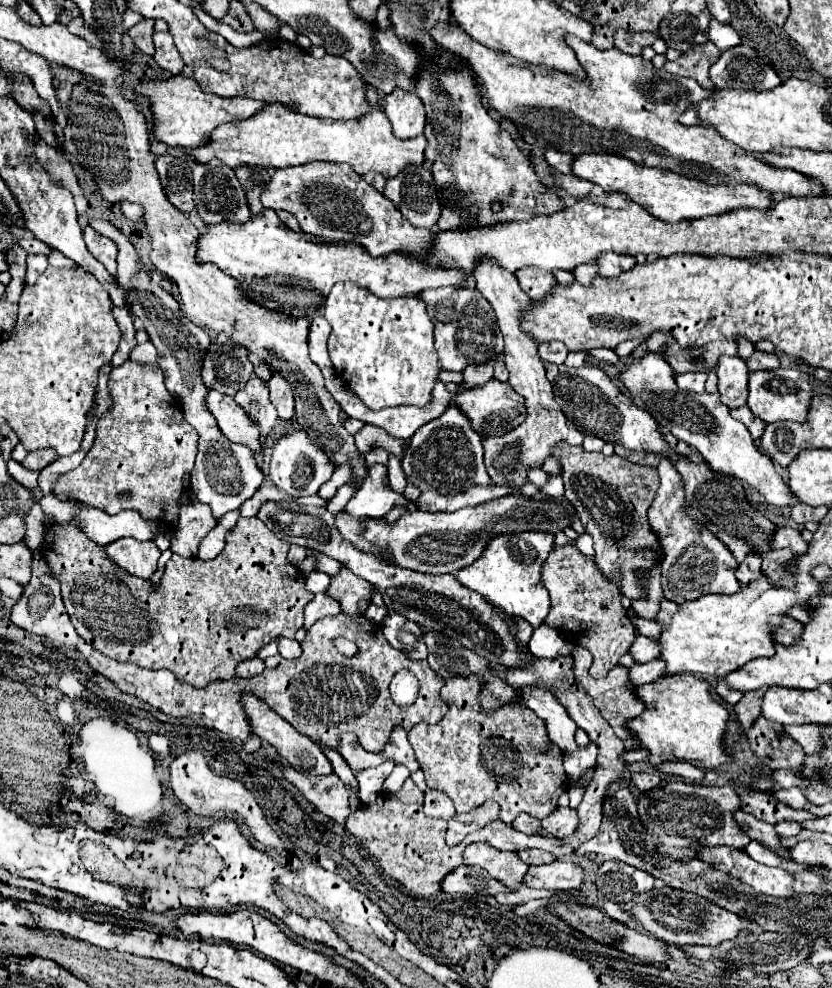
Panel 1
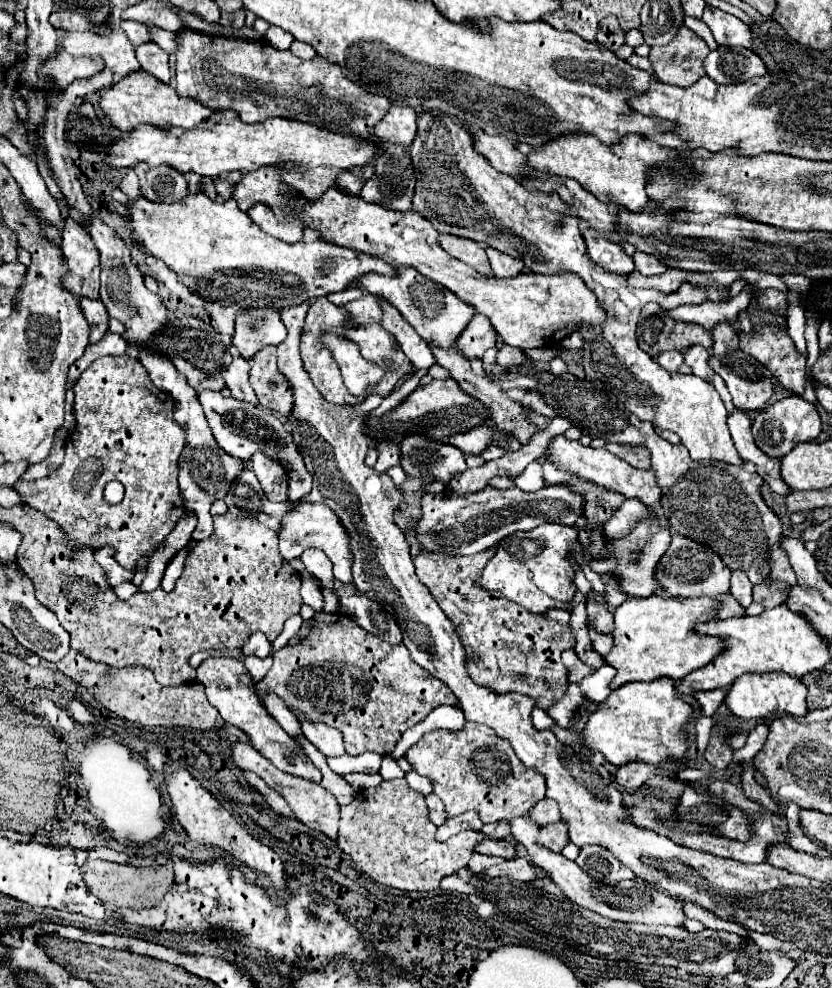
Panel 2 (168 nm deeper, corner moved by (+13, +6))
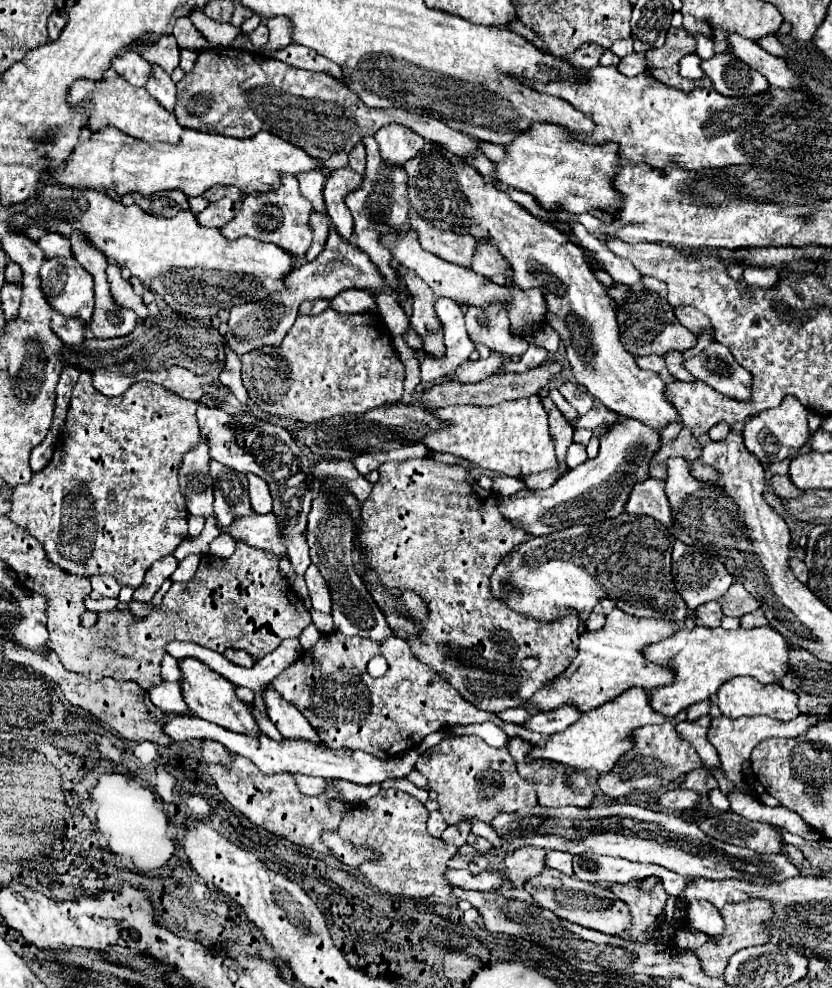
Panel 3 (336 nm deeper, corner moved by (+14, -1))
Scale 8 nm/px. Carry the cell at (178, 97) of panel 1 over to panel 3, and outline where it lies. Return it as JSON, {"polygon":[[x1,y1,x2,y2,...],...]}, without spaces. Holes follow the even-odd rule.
{"polygon":[[120,76,104,78,100,82,76,80,72,84,72,90,68,90,66,102,72,110,80,110,84,108,84,102,90,102,90,114,88,114,86,126,92,132,110,124,110,126,116,126,126,136,132,136,144,142,170,142,170,144,176,144,180,140,180,132,184,132,184,128,176,122,176,116,172,112,166,112,156,100,148,96,144,88,136,88]]}

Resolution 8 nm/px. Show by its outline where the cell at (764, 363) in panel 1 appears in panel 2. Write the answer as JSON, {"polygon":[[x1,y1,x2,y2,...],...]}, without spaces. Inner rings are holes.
{"polygon":[[725,323,717,325,713,329,713,355,721,357,729,351,737,351,739,349,739,335]]}

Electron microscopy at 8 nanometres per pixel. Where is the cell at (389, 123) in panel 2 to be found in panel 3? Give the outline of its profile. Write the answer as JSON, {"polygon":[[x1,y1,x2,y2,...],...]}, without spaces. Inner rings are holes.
{"polygon":[[400,124,380,128,374,138,380,144,380,154,384,156,384,160,396,166,404,166,404,162,414,158,426,144,422,136]]}

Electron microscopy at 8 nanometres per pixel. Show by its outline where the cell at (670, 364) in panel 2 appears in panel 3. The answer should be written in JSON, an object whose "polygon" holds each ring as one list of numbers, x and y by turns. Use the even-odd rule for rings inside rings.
{"polygon":[[658,354,638,356,638,358,636,358,636,364,638,364,638,368,642,368,642,370,652,370,652,372,660,372,662,368,666,368,664,360,660,360]]}

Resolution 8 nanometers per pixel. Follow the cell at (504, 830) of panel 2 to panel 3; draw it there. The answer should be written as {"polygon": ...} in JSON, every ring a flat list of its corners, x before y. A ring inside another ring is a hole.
{"polygon":[[474,834,468,836,468,844,470,844,476,852,480,852,480,854,486,854,486,852,492,848,492,844,490,844,488,840,484,840,484,838,480,838,480,836,474,836]]}

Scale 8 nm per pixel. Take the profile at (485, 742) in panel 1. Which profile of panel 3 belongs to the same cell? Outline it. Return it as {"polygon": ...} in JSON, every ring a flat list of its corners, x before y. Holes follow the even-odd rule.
{"polygon":[[478,736,446,738,438,746,426,750,416,768,428,778,428,788,438,794,440,814,448,824,458,824,466,816,490,822,498,812,516,812,524,806,536,806,536,790,532,782,518,776,516,762,506,748,488,746]]}

